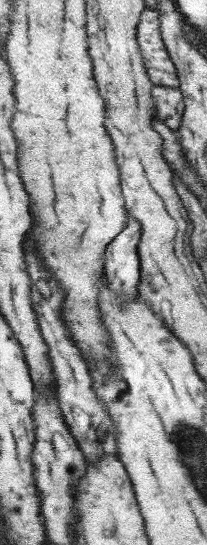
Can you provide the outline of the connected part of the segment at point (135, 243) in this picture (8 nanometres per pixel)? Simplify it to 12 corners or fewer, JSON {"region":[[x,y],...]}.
{"region":[[129,224],[108,245],[109,288],[125,300],[139,295],[143,224]]}

